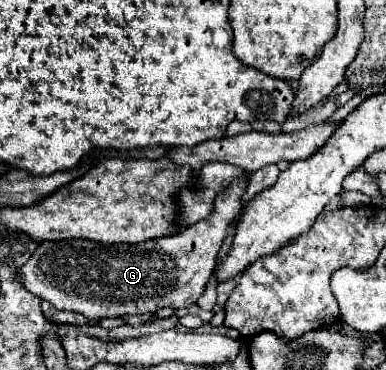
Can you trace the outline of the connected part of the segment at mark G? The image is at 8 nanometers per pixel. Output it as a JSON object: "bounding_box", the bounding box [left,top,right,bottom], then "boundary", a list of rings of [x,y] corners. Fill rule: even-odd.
{"bounding_box":[16,175,248,319],"boundary":[[[248,175],[236,179],[214,199],[212,217],[170,237],[148,239],[138,245],[104,245],[84,239],[44,241],[22,271],[18,271],[16,279],[56,309],[82,313],[86,319],[142,315],[154,313],[160,307],[190,307],[198,301],[214,273],[216,255],[228,225],[240,213],[246,179]]]}

